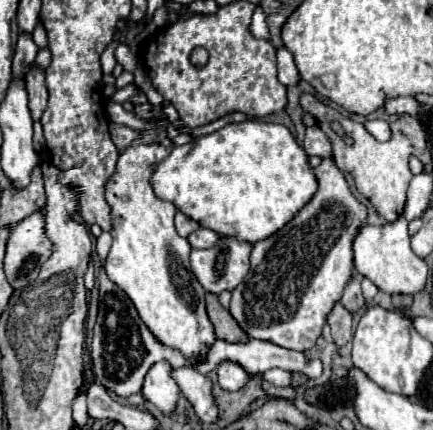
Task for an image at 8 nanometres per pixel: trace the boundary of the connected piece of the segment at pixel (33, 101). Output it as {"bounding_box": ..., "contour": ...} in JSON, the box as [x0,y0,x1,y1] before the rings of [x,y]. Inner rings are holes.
{"bounding_box":[26,65,48,121],"contour":[[[34,65],[30,69],[30,73],[26,75],[26,91],[28,91],[28,101],[30,101],[32,121],[40,121],[40,117],[48,105],[48,91],[44,85],[44,71],[36,69]]]}

